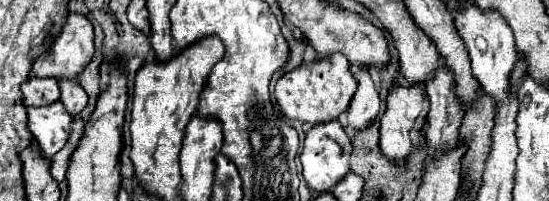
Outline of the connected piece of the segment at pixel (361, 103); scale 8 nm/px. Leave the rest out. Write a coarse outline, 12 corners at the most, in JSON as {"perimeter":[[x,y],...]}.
{"perimeter":[[354,69],[358,91],[348,109],[348,129],[376,121],[380,99],[366,69]]}

